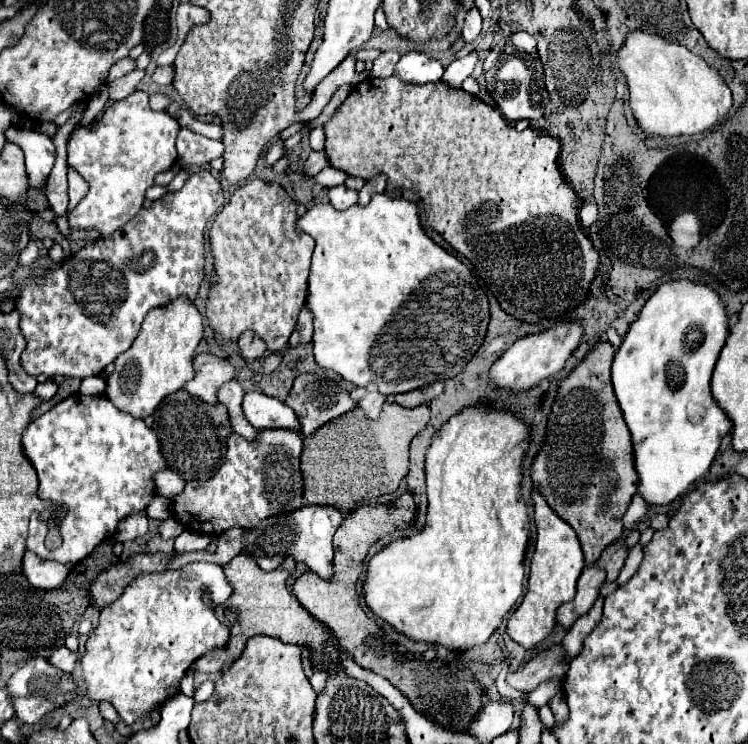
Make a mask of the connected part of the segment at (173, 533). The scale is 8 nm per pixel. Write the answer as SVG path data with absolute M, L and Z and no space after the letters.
M167 518L167 520L163 520L163 522L159 524L159 534L161 534L161 538L165 538L165 540L177 538L183 530L185 530L183 524L179 524L175 518Z

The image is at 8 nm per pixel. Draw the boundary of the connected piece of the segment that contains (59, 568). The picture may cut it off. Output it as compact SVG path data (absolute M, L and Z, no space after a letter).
M25 552L23 556L23 574L35 588L41 590L55 590L63 584L63 580L69 574L69 568L59 562L41 560L33 552Z

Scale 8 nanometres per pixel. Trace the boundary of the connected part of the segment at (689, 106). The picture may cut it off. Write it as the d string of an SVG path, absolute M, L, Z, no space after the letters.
M637 28L633 32L627 32L623 46L617 50L617 66L627 80L629 106L637 120L637 126L653 140L671 140L675 136L693 138L701 132L709 134L713 132L713 128L721 126L729 116L731 90L721 78L721 74L715 68L711 68L703 58L699 58L681 44L667 42L657 34Z

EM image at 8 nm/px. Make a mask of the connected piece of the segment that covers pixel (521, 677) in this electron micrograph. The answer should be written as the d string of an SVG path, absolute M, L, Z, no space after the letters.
M553 646L549 650L543 650L535 658L531 658L521 670L507 674L507 684L511 688L517 688L525 694L533 692L541 682L553 678L553 676L565 676L567 666L563 664L563 650L561 646Z

